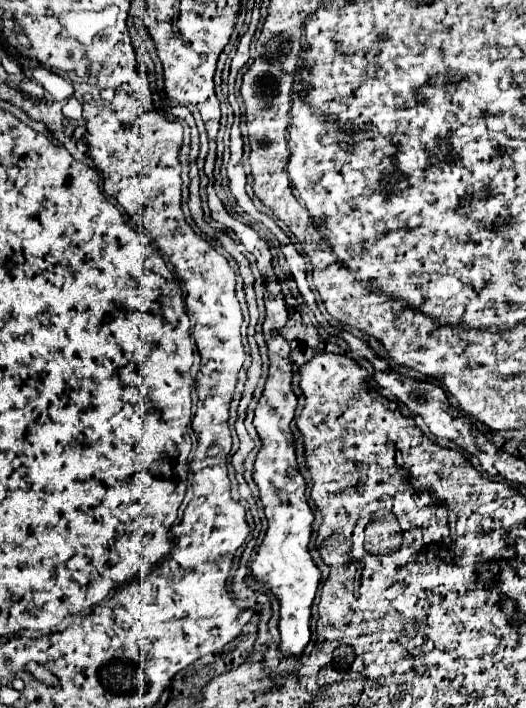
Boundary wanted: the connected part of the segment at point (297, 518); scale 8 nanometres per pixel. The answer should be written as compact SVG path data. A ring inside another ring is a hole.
M278 284L274 288L276 288L276 296L268 298L266 302L266 322L264 322L270 374L264 384L264 394L254 410L254 428L262 440L262 448L254 462L254 482L260 490L260 500L264 504L268 532L258 548L256 560L252 562L252 574L258 584L264 584L276 596L280 604L278 652L298 660L310 640L310 606L316 596L320 572L308 554L308 542L312 532L310 526L314 516L304 498L306 482L298 472L296 454L294 454L294 436L290 430L290 422L296 410L296 396L292 392L292 370L290 370L290 358L288 358L290 346L280 334L280 328L286 324L286 318L288 318L288 312L286 312L288 308L278 290Z

